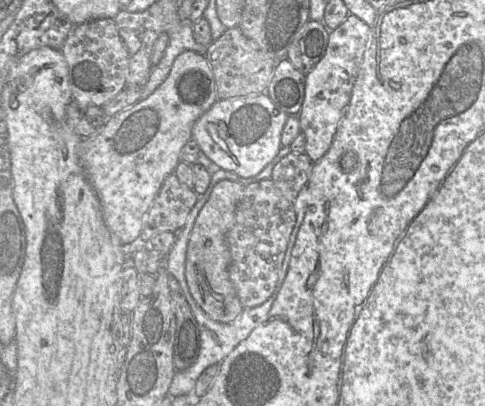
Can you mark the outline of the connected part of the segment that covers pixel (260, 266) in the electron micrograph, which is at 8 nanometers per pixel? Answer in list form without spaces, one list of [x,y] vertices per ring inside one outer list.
[[[271,179],[244,187],[234,225],[227,234],[229,276],[243,309],[263,304],[274,293],[296,220],[294,202],[286,199]]]

